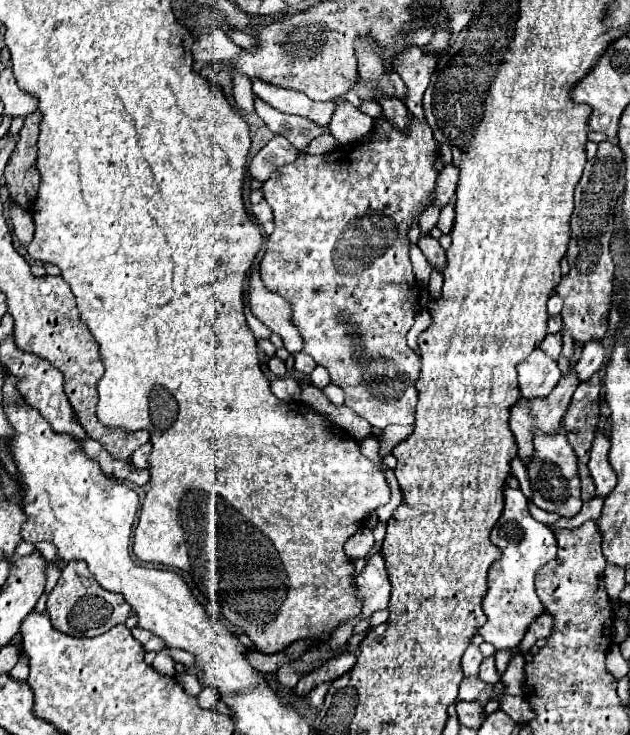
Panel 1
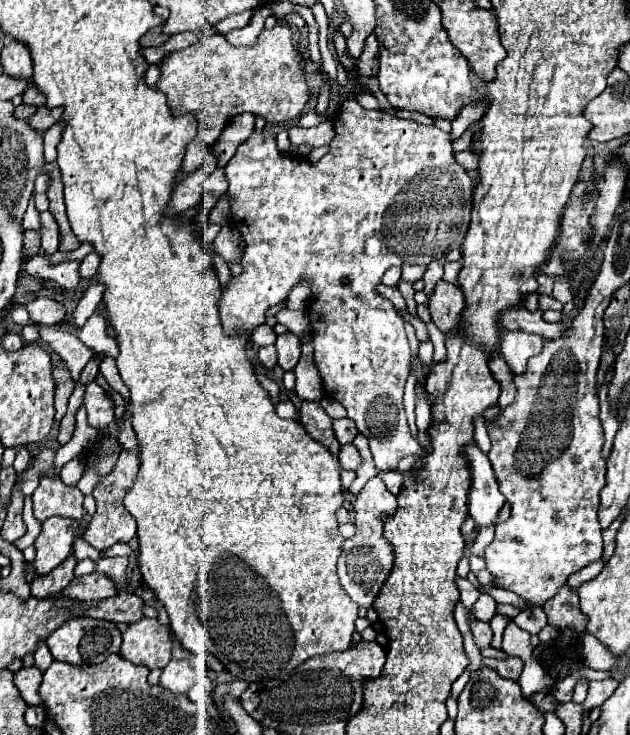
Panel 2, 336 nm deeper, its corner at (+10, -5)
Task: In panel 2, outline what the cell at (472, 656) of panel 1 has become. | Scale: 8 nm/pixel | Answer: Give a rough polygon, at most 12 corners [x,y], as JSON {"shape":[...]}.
{"shape":[[457,577],[461,603],[467,609],[469,627],[479,619],[473,615],[477,591],[467,579]]}

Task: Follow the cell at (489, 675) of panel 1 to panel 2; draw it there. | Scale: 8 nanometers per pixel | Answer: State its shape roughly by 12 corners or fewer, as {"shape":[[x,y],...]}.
{"shape":[[477,621],[473,641],[479,649],[491,645],[493,633],[489,623]]}

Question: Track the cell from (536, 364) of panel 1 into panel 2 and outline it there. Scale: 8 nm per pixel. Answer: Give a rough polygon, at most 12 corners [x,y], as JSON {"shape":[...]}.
{"shape":[[521,331],[501,333],[501,357],[515,375],[541,353],[545,339]]}

